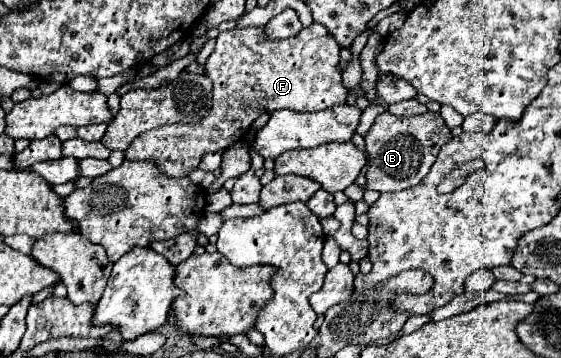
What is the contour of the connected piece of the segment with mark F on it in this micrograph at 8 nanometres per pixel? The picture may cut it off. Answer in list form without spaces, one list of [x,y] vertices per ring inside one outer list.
[[[310,24],[308,28],[302,28],[302,32],[298,32],[298,36],[292,36],[290,40],[266,40],[262,28],[234,28],[228,32],[220,32],[220,36],[216,38],[216,50],[206,62],[206,76],[214,82],[212,110],[208,118],[198,124],[170,124],[142,132],[132,140],[130,148],[126,148],[126,160],[150,160],[166,176],[182,178],[198,168],[204,154],[224,152],[226,148],[236,144],[263,111],[276,112],[286,108],[294,112],[318,112],[336,104],[344,104],[348,88],[342,84],[340,78],[340,50],[328,30],[320,24]]]

